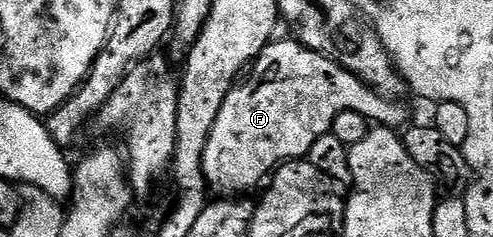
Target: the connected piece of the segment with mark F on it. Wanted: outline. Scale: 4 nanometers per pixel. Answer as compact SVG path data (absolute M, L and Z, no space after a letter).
M281 39L273 40L260 52L260 56L256 58L254 64L251 66L250 72L247 74L247 77L249 76L248 82L246 82L246 77L243 83L237 84L232 88L230 95L226 95L226 103L222 103L222 111L218 111L218 119L214 119L214 131L210 131L210 139L206 143L206 151L204 152L204 177L215 192L216 189L220 192L217 194L247 194L244 193L247 189L254 188L260 180L263 182L281 163L307 158L310 147L314 147L314 139L318 139L322 135L329 133L334 119L338 119L338 115L342 115L342 111L358 111L358 115L362 115L368 122L375 123L377 126L393 131L403 130L405 126L409 124L408 109L403 105L405 103L403 100L383 97L378 91L371 89L365 81L358 79L350 71L346 71L337 61L331 61L330 58L323 57L321 53L316 53L313 49L307 49L305 45L301 45L300 42L295 39L287 39L288 41L280 40Z

